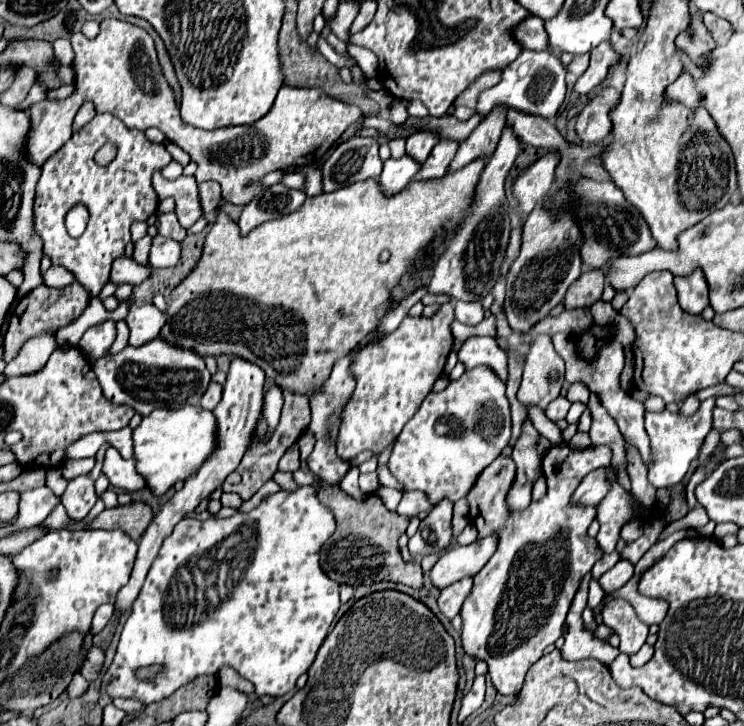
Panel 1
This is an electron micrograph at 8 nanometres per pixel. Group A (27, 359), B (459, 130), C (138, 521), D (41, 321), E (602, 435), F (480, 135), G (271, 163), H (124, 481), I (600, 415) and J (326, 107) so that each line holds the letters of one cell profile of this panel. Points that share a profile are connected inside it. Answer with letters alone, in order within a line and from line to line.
A
B
C
D
E I
F
G J
H

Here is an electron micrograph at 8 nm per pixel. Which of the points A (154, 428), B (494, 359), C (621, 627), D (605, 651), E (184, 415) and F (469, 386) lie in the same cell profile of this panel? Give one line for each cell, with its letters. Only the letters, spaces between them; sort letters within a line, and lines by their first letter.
A E
B
C
D
F

